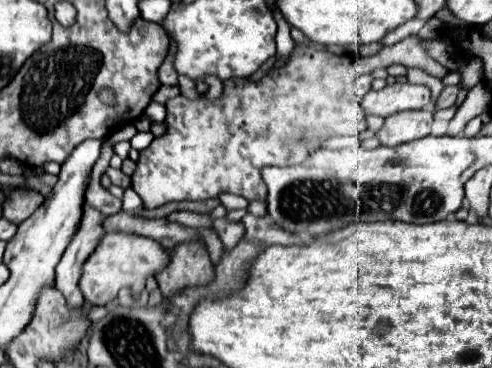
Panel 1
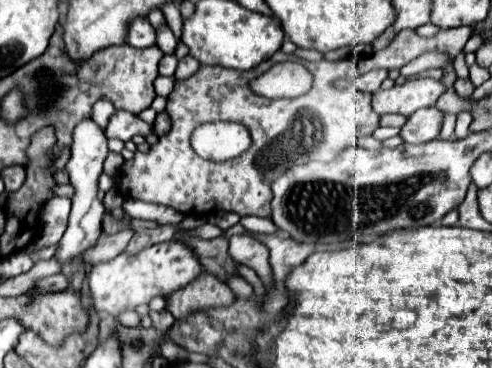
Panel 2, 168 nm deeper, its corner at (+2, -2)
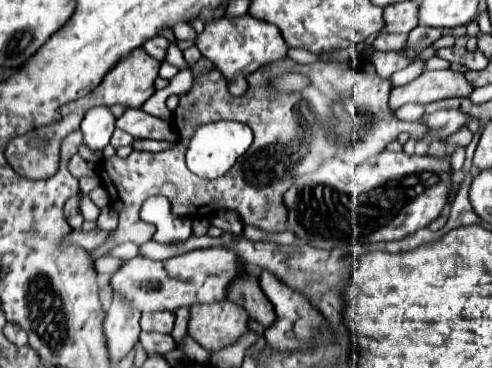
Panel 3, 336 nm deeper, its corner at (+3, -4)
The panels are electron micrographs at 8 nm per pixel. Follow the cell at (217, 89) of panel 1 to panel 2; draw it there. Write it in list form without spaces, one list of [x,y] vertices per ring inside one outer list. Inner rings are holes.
[[[189,54],[179,62],[177,66],[177,72],[175,72],[175,78],[189,78],[189,74],[195,74],[197,72],[197,66],[199,62],[193,60]]]

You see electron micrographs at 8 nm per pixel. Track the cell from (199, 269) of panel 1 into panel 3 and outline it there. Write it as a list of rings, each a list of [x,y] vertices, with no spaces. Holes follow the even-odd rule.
[[[230,300],[190,306],[188,336],[210,352],[234,344],[246,332],[246,326],[246,310]]]

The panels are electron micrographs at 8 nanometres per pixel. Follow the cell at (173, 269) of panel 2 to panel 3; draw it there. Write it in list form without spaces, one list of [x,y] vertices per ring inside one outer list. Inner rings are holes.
[[[202,248],[202,250],[192,250],[186,252],[182,256],[170,258],[170,260],[152,260],[146,256],[136,256],[126,260],[110,278],[110,288],[116,296],[120,296],[124,302],[128,302],[130,306],[138,308],[140,312],[156,312],[156,310],[174,310],[174,308],[188,308],[190,304],[208,304],[208,302],[216,302],[216,300],[224,300],[226,298],[226,288],[228,284],[236,278],[240,270],[240,264],[234,256],[232,250],[228,248]]]

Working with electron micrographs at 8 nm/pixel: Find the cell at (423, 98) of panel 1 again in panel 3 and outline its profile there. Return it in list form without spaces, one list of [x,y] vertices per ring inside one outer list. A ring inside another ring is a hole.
[[[436,70],[436,72],[424,72],[406,86],[392,88],[390,92],[390,108],[396,112],[404,104],[430,104],[444,98],[454,96],[470,96],[472,86],[466,82],[462,72],[452,70]]]

